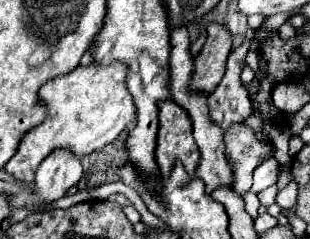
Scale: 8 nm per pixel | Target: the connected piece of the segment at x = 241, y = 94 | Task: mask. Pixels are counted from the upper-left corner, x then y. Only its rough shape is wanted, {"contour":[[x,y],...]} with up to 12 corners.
{"contour":[[255,30],[229,54],[225,76],[209,96],[211,116],[227,130],[253,114],[239,76]]}

